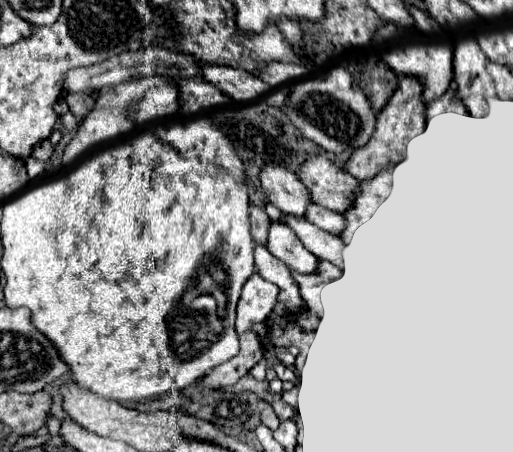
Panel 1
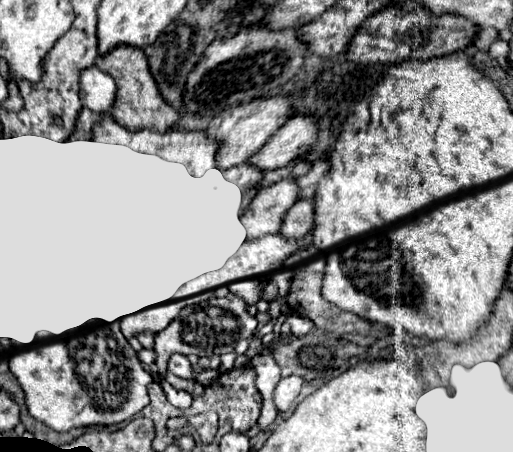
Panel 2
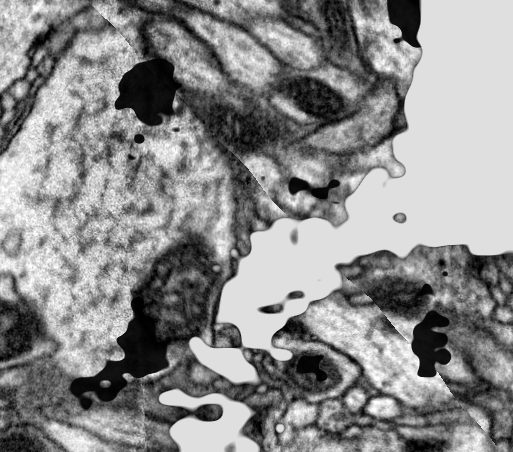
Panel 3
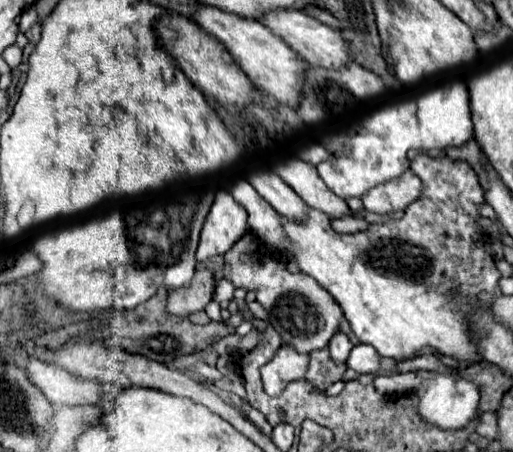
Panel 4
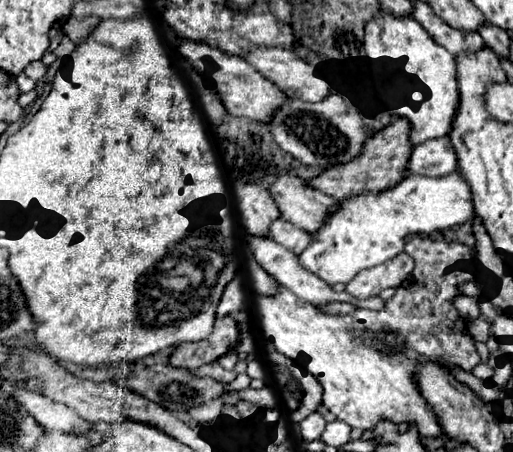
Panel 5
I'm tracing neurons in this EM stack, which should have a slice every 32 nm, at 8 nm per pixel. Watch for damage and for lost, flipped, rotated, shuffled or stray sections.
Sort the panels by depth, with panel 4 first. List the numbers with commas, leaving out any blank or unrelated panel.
4, 3, 5, 1, 2

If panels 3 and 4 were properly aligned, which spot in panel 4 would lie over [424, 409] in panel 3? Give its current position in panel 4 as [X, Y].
[396, 357]

